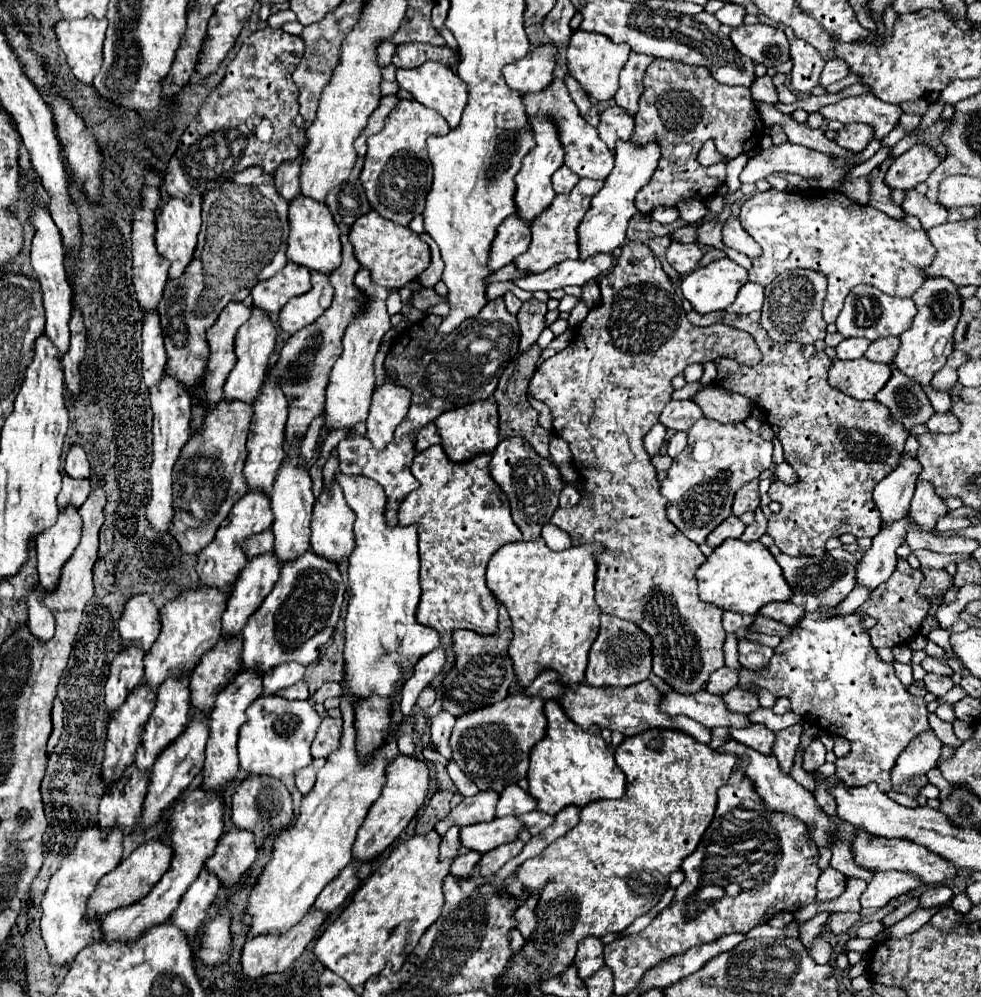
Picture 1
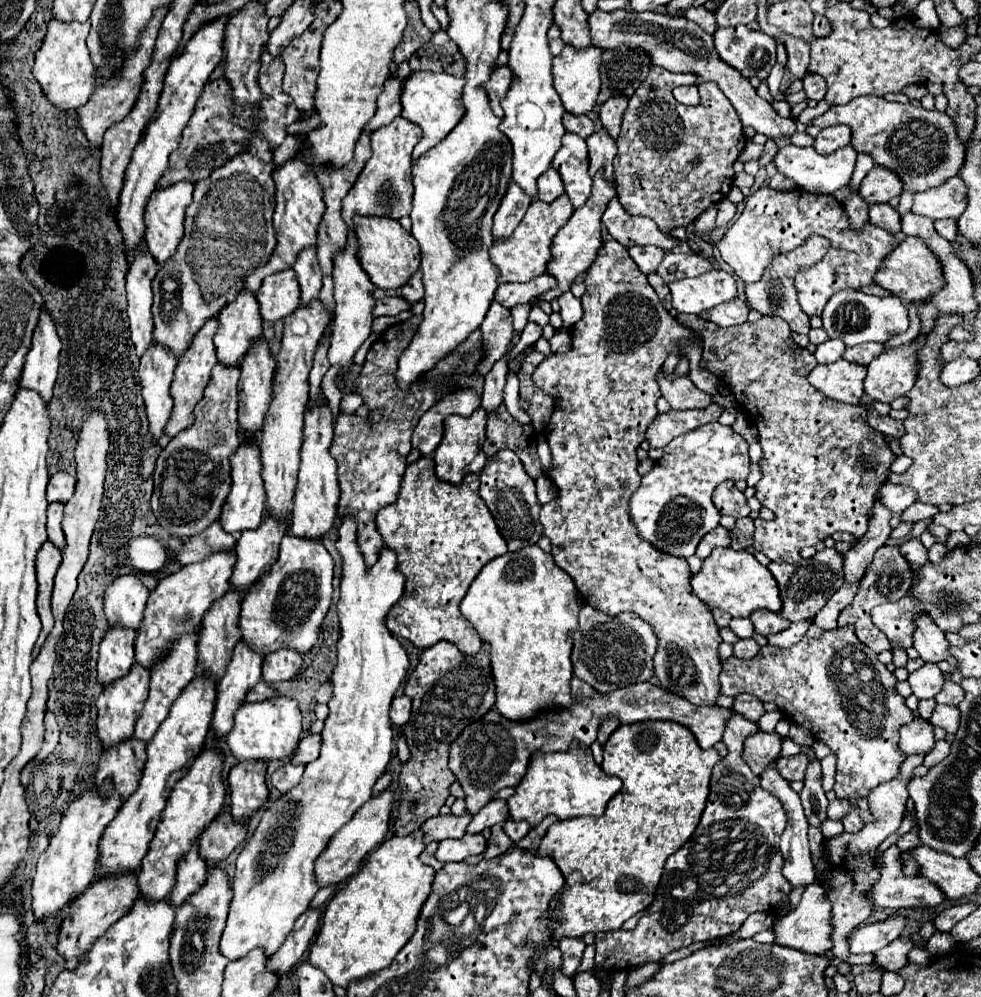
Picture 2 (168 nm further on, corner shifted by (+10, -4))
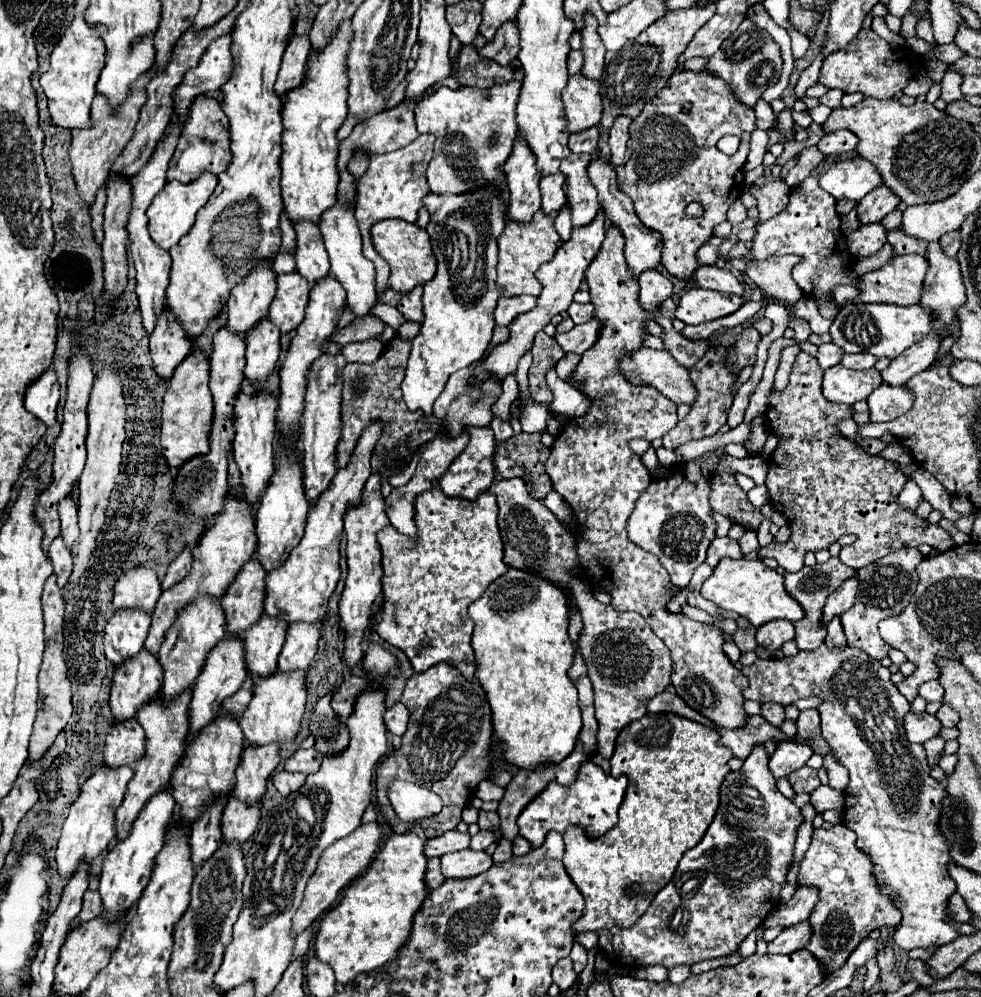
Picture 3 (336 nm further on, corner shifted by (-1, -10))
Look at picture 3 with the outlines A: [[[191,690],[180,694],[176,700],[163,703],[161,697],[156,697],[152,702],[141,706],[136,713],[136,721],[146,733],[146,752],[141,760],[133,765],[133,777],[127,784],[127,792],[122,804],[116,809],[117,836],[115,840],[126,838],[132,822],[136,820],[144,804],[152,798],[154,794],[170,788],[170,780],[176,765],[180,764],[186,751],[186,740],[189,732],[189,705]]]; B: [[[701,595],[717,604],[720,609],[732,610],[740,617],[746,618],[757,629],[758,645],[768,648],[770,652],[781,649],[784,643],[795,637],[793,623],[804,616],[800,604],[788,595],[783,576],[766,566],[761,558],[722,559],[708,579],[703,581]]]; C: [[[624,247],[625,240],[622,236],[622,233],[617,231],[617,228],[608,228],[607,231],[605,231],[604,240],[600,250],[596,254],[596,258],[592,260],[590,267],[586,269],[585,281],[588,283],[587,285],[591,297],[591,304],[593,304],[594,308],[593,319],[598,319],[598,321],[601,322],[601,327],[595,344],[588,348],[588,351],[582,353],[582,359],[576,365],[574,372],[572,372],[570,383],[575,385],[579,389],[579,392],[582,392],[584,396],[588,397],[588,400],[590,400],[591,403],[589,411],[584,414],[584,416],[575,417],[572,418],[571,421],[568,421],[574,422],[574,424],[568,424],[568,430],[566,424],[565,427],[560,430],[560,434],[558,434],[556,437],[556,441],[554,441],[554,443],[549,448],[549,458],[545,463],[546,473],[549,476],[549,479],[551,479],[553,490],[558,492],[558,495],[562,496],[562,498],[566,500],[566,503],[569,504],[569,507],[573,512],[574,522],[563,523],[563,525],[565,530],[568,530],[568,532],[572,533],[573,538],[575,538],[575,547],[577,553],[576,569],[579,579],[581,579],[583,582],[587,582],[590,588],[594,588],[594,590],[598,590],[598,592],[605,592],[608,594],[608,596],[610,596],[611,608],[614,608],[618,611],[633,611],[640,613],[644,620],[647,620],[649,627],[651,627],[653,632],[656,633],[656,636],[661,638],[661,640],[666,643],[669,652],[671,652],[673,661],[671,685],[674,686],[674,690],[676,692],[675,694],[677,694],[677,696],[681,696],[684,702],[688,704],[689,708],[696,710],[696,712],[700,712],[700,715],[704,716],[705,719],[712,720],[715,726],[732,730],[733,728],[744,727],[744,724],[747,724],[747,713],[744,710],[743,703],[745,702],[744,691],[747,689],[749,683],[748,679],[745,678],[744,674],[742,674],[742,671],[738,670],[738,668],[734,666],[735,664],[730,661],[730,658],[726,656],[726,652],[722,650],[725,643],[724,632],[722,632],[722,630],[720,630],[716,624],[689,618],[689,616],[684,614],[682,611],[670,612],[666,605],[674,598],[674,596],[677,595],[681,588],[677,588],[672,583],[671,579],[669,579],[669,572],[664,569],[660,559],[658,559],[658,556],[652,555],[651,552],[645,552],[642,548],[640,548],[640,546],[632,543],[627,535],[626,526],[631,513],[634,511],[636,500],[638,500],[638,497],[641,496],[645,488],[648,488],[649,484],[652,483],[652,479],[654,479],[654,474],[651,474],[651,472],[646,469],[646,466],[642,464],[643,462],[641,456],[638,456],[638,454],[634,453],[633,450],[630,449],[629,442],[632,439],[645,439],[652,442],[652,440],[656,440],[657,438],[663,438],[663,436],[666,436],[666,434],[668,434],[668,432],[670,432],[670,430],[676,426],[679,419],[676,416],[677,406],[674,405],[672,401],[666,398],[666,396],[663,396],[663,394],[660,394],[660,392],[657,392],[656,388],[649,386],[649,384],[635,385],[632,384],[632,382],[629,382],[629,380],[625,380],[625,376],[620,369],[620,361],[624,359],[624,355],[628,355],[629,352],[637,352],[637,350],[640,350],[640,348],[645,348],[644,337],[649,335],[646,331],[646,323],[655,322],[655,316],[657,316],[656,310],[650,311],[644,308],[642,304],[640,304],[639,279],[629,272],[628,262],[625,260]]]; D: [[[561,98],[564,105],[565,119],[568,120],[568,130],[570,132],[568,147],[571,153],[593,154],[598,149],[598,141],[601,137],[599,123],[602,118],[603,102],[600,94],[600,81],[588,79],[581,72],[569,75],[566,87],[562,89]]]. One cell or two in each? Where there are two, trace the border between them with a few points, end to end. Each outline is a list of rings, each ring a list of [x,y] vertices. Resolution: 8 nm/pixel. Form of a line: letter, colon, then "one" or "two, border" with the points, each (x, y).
A: one
B: two, border (792, 623), (787, 619), (775, 618), (766, 621), (757, 629)
C: one
D: two, border (598, 126), (592, 125), (570, 133)

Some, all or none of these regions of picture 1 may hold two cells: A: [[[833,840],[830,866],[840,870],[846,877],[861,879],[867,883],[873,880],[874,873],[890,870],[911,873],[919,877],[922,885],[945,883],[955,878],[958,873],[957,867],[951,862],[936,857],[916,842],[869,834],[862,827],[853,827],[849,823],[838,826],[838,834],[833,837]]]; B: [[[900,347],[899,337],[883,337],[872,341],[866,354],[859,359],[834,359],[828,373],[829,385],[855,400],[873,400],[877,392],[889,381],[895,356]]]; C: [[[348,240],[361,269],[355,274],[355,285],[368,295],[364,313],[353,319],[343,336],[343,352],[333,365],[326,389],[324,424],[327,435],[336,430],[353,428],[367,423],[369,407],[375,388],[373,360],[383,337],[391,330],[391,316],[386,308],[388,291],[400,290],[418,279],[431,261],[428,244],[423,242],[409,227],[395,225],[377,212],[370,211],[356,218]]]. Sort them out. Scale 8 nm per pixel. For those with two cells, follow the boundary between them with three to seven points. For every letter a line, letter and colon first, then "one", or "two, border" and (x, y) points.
A: two, border (855, 827), (848, 843), (852, 859), (858, 865), (873, 873)
B: two, border (864, 357), (878, 362), (892, 366)
C: two, border (362, 267), (367, 271), (373, 283), (383, 286), (388, 290)

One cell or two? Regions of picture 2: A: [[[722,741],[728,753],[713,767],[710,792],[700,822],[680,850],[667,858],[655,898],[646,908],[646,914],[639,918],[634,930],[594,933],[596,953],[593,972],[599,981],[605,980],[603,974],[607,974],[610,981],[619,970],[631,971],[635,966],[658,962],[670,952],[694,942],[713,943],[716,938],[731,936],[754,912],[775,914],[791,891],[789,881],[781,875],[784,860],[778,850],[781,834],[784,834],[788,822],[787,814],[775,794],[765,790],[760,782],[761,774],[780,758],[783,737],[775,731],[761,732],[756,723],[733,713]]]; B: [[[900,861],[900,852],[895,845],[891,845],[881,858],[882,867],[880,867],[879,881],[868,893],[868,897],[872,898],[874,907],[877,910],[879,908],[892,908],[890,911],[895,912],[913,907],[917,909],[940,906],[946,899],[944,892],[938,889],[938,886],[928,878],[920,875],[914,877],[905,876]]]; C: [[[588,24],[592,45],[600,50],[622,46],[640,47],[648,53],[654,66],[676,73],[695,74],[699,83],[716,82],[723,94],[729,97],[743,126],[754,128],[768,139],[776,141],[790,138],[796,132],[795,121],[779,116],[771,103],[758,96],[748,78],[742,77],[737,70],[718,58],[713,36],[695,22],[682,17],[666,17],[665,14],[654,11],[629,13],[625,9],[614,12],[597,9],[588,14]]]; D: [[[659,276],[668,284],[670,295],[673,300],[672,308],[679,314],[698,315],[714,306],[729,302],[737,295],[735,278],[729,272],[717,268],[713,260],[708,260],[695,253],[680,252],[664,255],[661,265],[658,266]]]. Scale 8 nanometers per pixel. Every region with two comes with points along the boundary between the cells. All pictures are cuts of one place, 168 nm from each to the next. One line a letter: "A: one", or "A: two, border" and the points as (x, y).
A: two, border (759, 731), (749, 735), (744, 740), (742, 751), (742, 758), (748, 767), (759, 777)
B: one
C: one
D: two, border (716, 268), (694, 277), (676, 279), (668, 284)

